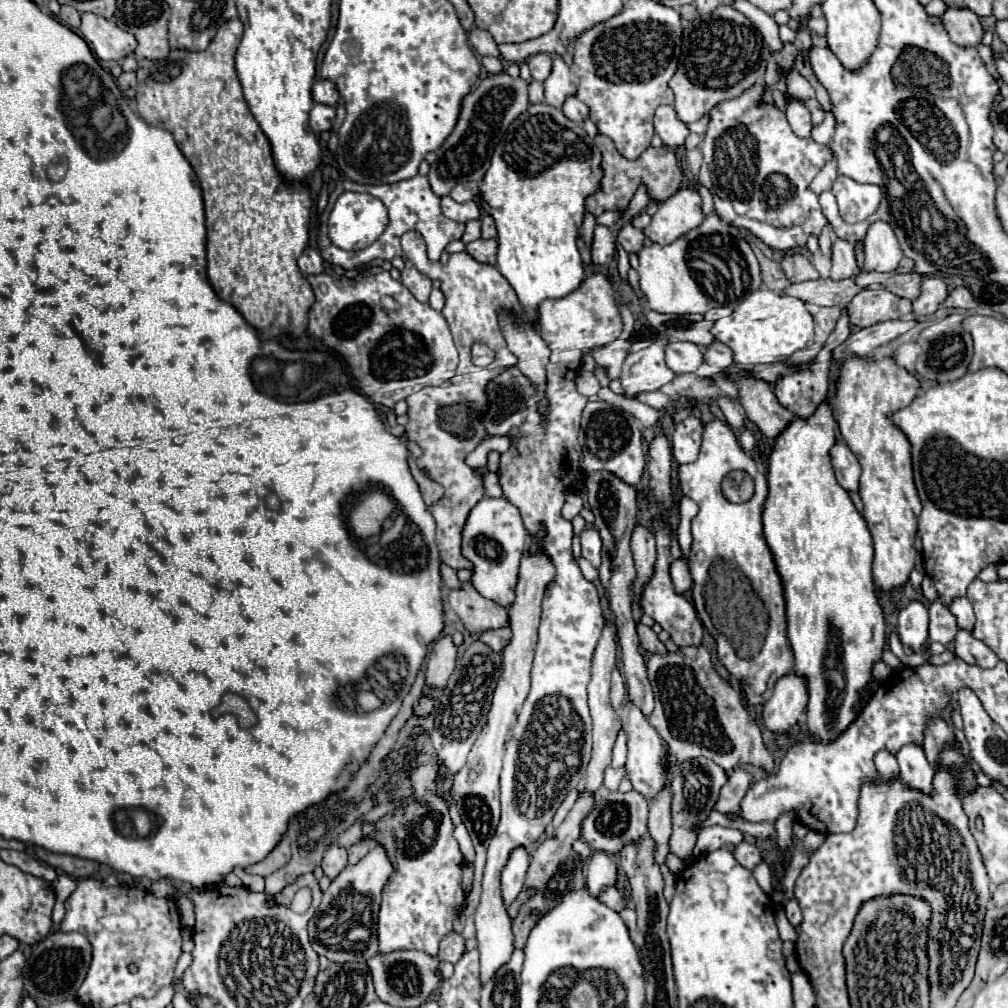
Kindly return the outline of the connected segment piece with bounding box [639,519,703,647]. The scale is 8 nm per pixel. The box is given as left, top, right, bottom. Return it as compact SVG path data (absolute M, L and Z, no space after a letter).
M655 519L653 523L653 531L655 531L655 539L657 539L657 565L655 565L655 573L651 577L651 581L647 583L643 595L641 595L641 609L645 615L651 615L655 619L655 623L659 623L665 631L671 633L671 639L675 641L677 647L687 647L687 645L699 645L703 639L703 625L695 615L693 605L681 597L679 593L675 593L671 577L669 577L669 543L671 543L671 529L669 525L665 525L663 521Z

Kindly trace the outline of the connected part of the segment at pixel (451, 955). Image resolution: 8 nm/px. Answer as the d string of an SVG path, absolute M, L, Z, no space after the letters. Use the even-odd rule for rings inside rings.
M449 933L443 943L441 943L441 953L439 953L439 959L441 961L451 961L451 963L457 963L465 953L465 939L457 933ZM445 951L445 953L443 953ZM447 955L447 959L443 959Z

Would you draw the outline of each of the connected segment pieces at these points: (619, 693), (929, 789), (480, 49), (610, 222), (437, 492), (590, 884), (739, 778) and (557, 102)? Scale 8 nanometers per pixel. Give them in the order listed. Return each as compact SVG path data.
M619 669L612 671L611 675L611 705L613 709L619 709L627 699L627 689L625 689L625 681L623 675L619 673Z
M905 745L897 753L899 761L899 777L909 789L917 789L921 793L935 793L933 787L933 767L927 763L925 753L917 745Z
M473 29L471 35L469 35L469 41L471 45L475 47L475 51L479 55L493 55L493 57L499 57L499 49L497 49L497 43L493 41L493 37L483 31L483 29Z
M605 211L605 213L601 213L601 215L597 217L597 223L599 223L599 225L613 227L613 225L621 219L621 215L623 215L623 211Z
M411 463L411 473L415 477L415 481L419 483L421 487L421 493L423 493L423 499L425 501L431 501L431 503L437 503L441 497L443 497L443 487L435 481L431 481L429 477L425 477L413 463Z
M595 851L587 859L587 891L591 897L599 897L599 893L617 881L617 863L609 853Z
M737 767L733 771L733 775L729 777L727 785L721 789L721 795L719 795L715 809L721 811L721 813L737 815L741 811L741 799L745 797L747 789L751 787L751 781L753 781L751 773L743 767Z
M553 57L553 71L543 81L545 87L545 103L553 105L555 109L561 109L567 97L577 93L577 77L571 73L567 63L561 57Z

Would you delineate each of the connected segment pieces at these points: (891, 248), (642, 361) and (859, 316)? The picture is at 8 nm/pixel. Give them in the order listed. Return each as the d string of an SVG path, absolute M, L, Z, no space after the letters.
M877 221L869 227L865 237L865 271L891 273L903 259L899 241L893 229L885 221Z
M659 339L651 347L627 355L621 375L621 385L627 397L641 391L657 391L675 379L675 373L665 365L667 343L667 339Z
M863 289L849 303L849 317L857 327L893 321L907 313L911 313L911 301L897 297L887 289Z

